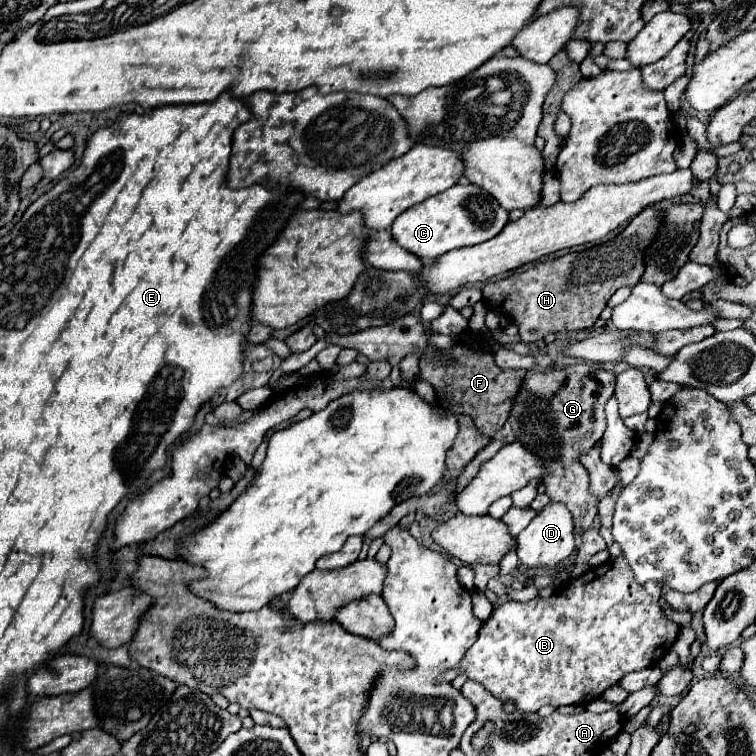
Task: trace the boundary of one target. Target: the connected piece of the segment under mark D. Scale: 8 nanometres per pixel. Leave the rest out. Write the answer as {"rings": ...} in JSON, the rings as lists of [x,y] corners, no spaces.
{"rings":[[[549,503],[517,537],[517,557],[527,569],[555,569],[575,551],[571,513],[563,503]]]}

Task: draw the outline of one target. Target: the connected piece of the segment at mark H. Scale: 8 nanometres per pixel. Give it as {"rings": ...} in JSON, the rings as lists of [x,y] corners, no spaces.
{"rings":[[[647,207],[615,239],[593,247],[591,251],[569,253],[553,261],[539,263],[527,271],[483,285],[483,299],[495,311],[507,315],[519,325],[519,337],[535,343],[547,333],[565,333],[589,329],[599,319],[609,297],[623,285],[637,285],[645,271],[645,249],[655,241],[663,223],[663,211]]]}

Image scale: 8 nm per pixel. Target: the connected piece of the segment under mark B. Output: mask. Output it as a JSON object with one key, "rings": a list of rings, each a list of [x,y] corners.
{"rings":[[[617,557],[617,559],[609,559],[607,563],[599,565],[599,567],[593,567],[589,569],[585,575],[577,577],[577,579],[571,579],[569,583],[565,583],[563,589],[559,589],[555,595],[547,597],[547,599],[531,599],[527,603],[519,603],[519,601],[507,601],[499,607],[493,609],[491,617],[487,621],[483,621],[483,627],[479,631],[479,639],[473,643],[473,647],[469,647],[463,663],[459,663],[457,669],[451,669],[447,673],[443,673],[439,677],[439,681],[453,681],[457,677],[457,673],[465,671],[469,679],[481,683],[485,689],[489,689],[495,697],[507,701],[507,699],[513,699],[519,707],[519,711],[523,713],[537,713],[543,705],[553,705],[553,707],[559,707],[559,705],[577,705],[577,703],[583,703],[587,705],[589,701],[597,699],[607,687],[611,685],[617,685],[627,673],[633,673],[633,671],[641,671],[641,669],[647,669],[647,667],[655,667],[657,665],[657,659],[661,659],[669,647],[673,645],[673,641],[677,639],[679,635],[679,625],[675,625],[673,621],[665,619],[663,611],[661,611],[661,605],[659,605],[659,599],[661,599],[661,585],[657,583],[645,583],[645,585],[639,585],[635,583],[633,579],[633,571],[631,567],[627,565],[627,561],[623,557]]]}

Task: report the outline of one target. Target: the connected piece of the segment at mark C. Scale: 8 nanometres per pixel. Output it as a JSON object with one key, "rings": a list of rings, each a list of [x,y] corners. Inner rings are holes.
{"rings":[[[453,185],[451,189],[403,211],[391,225],[391,235],[401,247],[419,259],[433,261],[451,249],[489,241],[505,227],[507,221],[509,213],[487,191],[477,185]]]}

